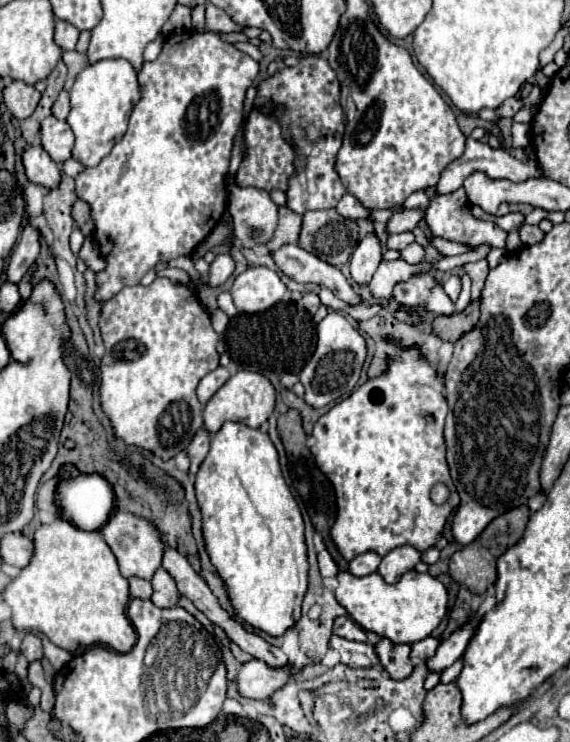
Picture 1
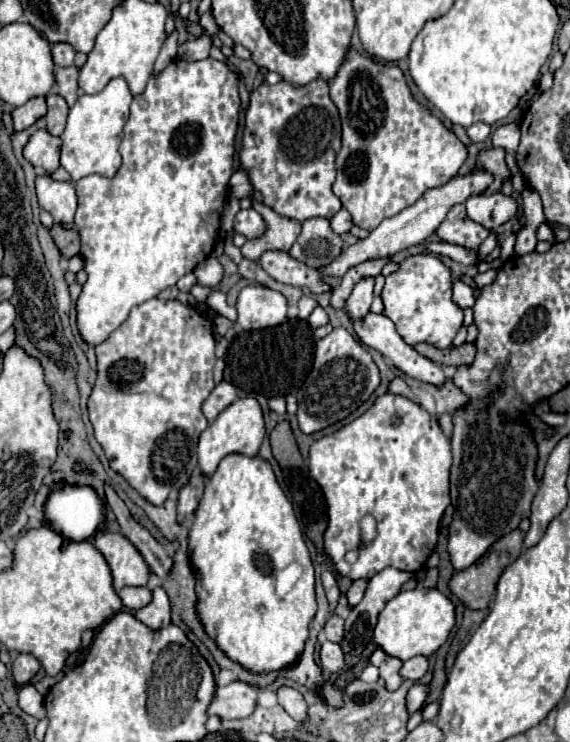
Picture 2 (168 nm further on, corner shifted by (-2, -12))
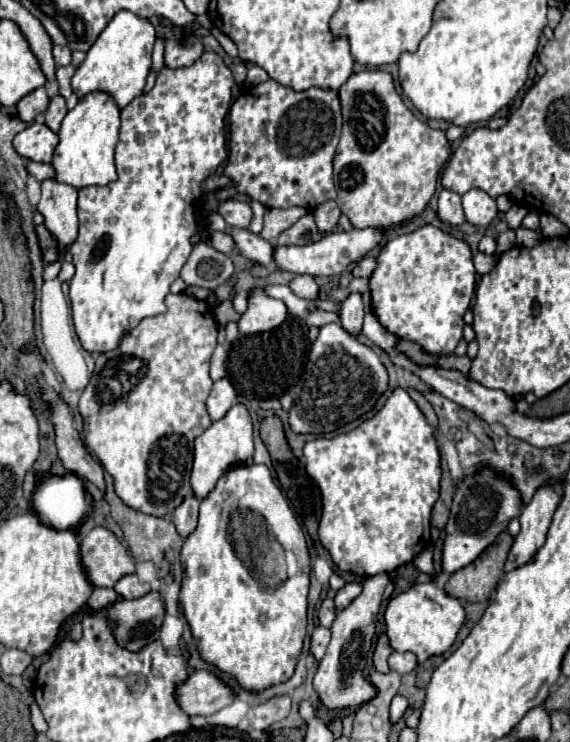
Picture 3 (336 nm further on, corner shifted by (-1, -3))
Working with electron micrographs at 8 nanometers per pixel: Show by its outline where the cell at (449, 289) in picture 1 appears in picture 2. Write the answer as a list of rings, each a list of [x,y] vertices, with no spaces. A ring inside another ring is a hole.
[[[460,278],[454,280],[452,284],[452,300],[456,306],[460,308],[468,308],[474,304],[474,296],[472,296],[472,288],[468,284],[464,284]]]

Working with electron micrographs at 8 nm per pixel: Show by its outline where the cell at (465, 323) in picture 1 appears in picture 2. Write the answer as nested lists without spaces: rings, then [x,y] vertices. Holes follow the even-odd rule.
[[[464,342],[462,346],[452,346],[452,348],[446,348],[446,350],[440,350],[432,344],[416,344],[414,346],[416,352],[420,352],[422,356],[430,358],[432,362],[440,364],[440,366],[460,366],[460,364],[470,364],[474,360],[474,354],[476,354],[476,346],[474,344],[468,344]]]

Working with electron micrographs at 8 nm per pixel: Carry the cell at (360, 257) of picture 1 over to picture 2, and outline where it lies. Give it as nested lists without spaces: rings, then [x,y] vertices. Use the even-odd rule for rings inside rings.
[[[372,276],[362,278],[354,286],[354,290],[352,290],[352,294],[350,294],[348,302],[346,302],[346,308],[348,308],[348,316],[350,318],[360,318],[360,316],[366,316],[368,314],[370,304],[372,304],[372,296],[374,296],[372,290],[374,290],[374,278]]]

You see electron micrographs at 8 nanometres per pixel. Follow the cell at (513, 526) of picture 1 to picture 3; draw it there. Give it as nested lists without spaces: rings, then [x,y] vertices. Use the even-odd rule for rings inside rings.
[[[501,533],[471,565],[449,577],[445,583],[447,595],[465,601],[487,601],[503,575],[503,565],[511,545],[513,537]]]

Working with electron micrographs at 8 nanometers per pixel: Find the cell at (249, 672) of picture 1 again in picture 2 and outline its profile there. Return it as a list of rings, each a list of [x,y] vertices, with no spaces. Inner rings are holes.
[[[232,682],[216,690],[208,714],[216,714],[222,720],[246,718],[256,710],[256,702],[258,702],[258,688],[246,682]]]

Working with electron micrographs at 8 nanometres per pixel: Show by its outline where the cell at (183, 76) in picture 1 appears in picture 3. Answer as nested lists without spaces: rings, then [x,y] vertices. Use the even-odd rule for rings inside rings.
[[[203,53],[191,67],[175,71],[163,67],[151,93],[133,99],[121,111],[121,137],[115,153],[119,179],[105,187],[95,185],[79,191],[79,237],[69,247],[75,265],[69,299],[73,325],[85,351],[117,349],[125,333],[137,327],[141,319],[165,311],[165,295],[189,259],[189,239],[199,225],[195,205],[201,195],[201,181],[227,159],[225,117],[231,107],[233,85],[233,75],[223,59],[217,53]]]

